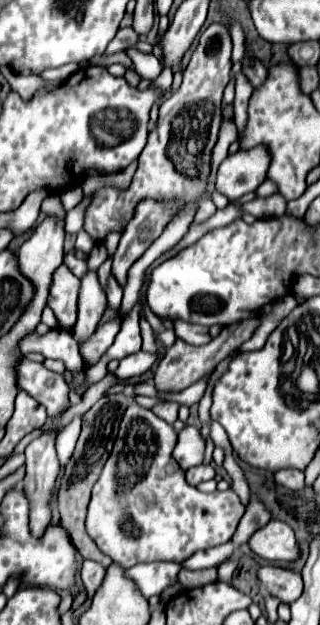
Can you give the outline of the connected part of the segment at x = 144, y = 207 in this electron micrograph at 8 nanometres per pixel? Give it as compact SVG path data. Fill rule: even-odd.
M146 199L136 207L134 219L126 225L126 231L122 233L122 239L114 253L112 275L116 277L120 287L126 285L126 275L132 263L142 257L142 253L154 243L154 239L160 237L174 213L176 203L154 203Z

